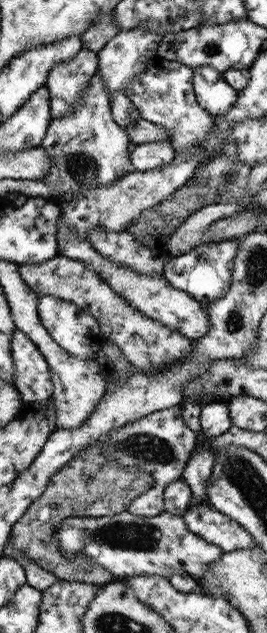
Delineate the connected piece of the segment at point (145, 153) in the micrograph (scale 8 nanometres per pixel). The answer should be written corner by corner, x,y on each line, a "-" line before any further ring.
172,141
132,145
130,159
135,171
152,171
168,165
175,156

